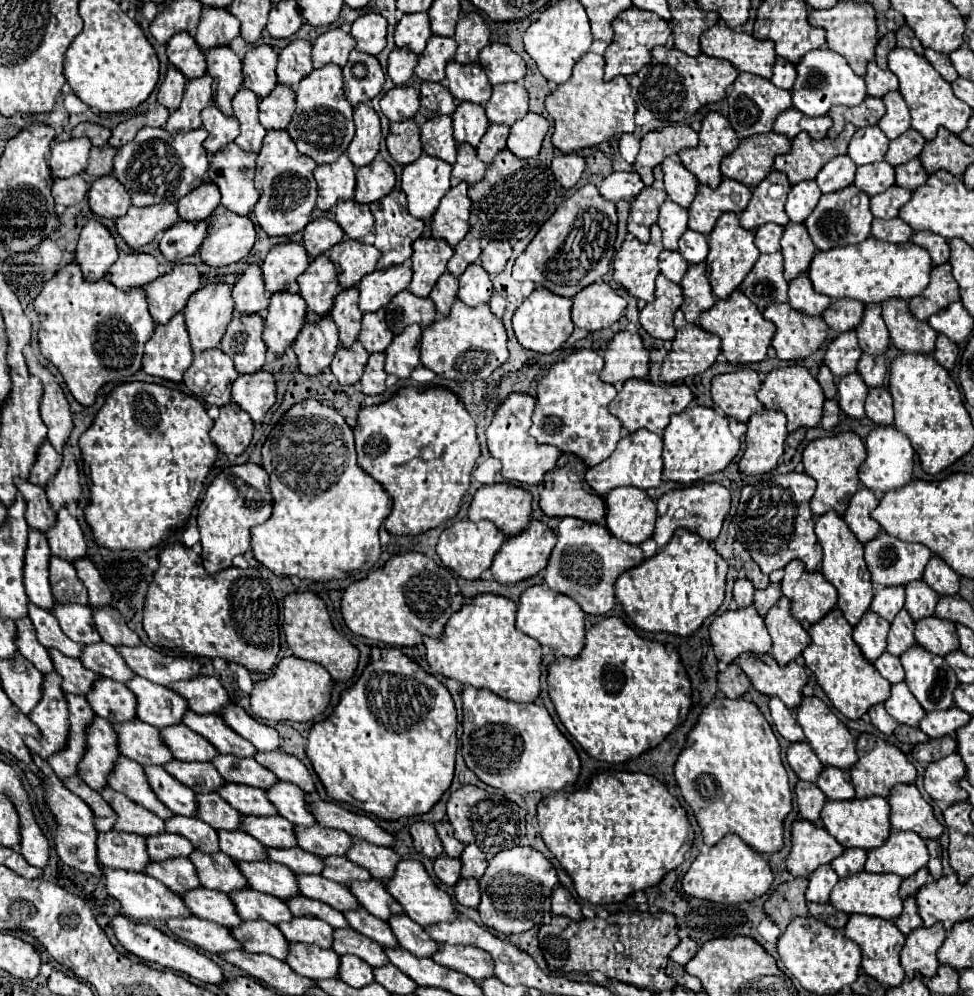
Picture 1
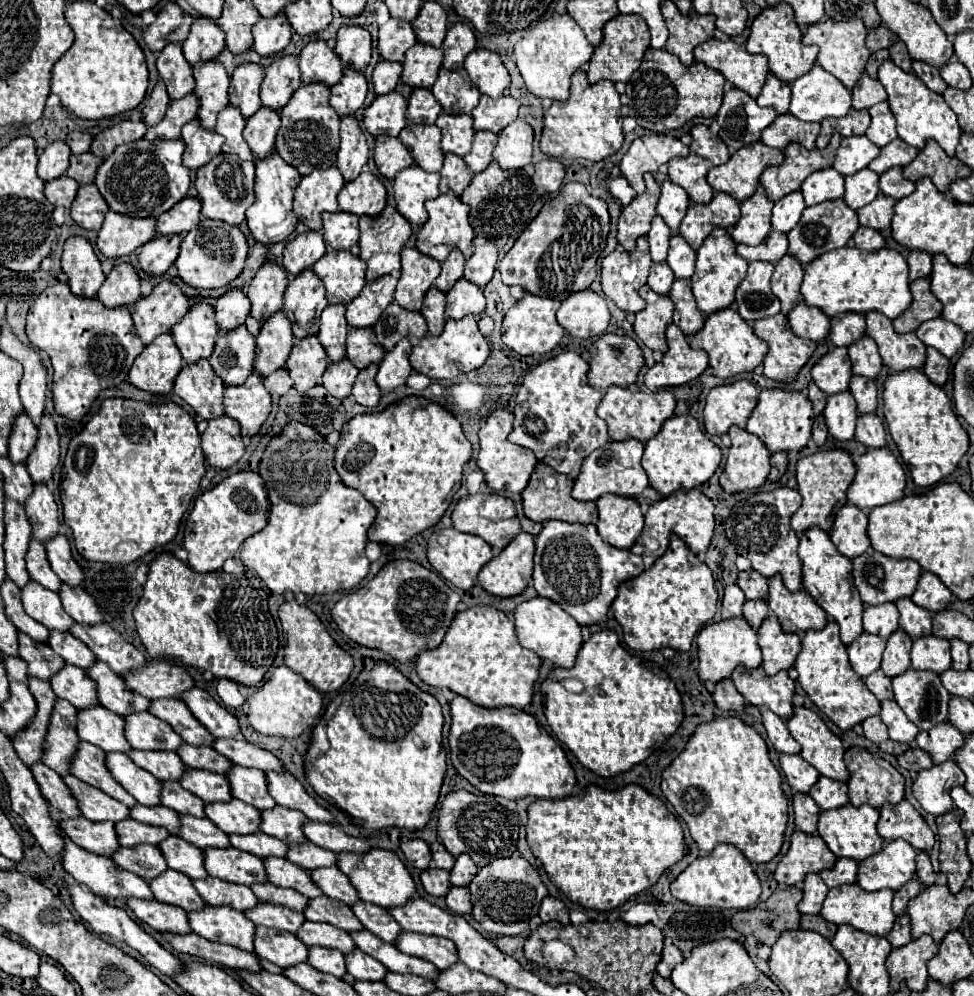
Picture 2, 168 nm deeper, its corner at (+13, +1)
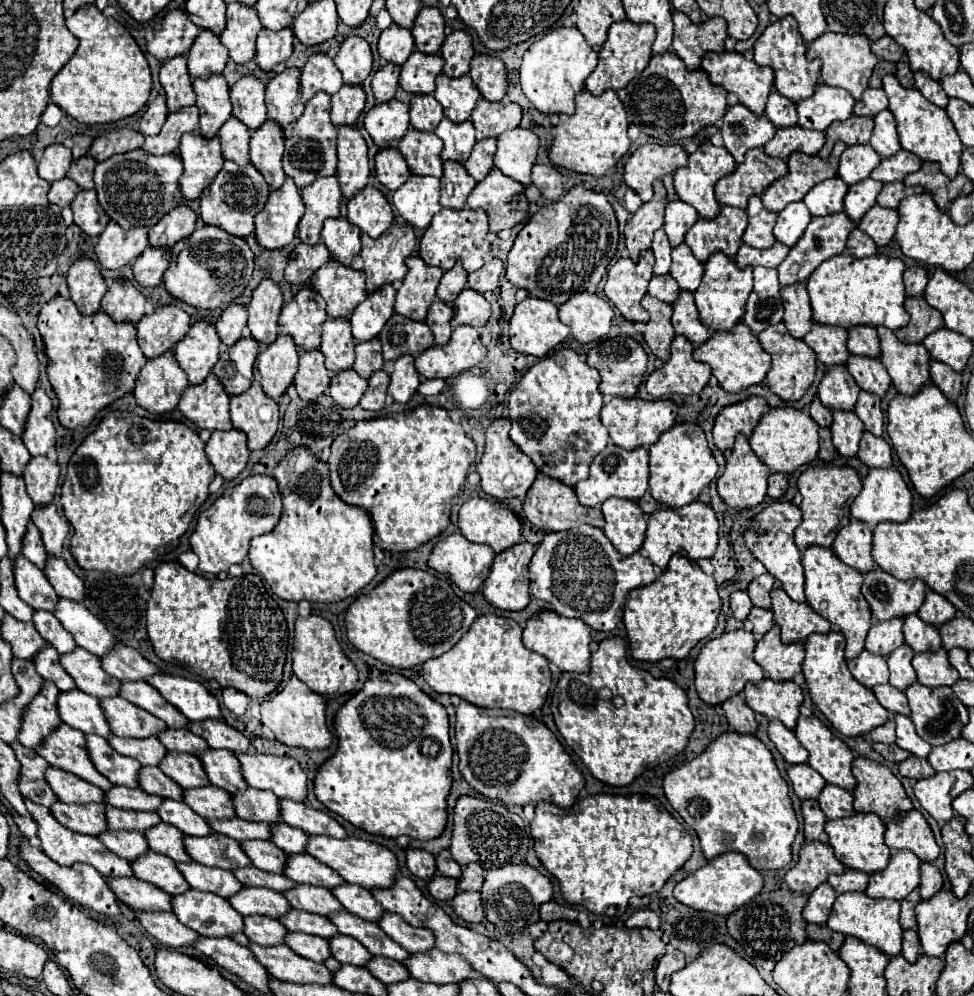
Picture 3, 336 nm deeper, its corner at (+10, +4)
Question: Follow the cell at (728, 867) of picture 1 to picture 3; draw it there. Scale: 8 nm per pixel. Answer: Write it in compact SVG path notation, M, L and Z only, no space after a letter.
M724 853L724 855L708 861L696 873L688 875L684 881L680 881L674 889L674 897L680 903L684 903L696 911L706 911L706 913L714 913L714 915L730 915L740 905L744 905L746 901L756 897L756 893L762 891L762 885L764 885L764 881L762 881L760 873L748 865L748 859L742 853Z

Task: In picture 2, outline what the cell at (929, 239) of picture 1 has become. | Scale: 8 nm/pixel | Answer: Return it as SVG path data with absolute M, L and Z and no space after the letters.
M911 250L909 252L909 278L917 280L917 278L925 278L931 274L931 254L925 250Z

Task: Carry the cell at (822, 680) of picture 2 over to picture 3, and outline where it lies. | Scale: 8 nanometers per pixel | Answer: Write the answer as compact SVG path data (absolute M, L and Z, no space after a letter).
M830 631L826 635L816 633L806 639L804 647L806 647L806 657L802 673L806 677L810 697L838 733L842 733L844 737L858 737L866 735L868 731L888 721L890 713L878 703L874 693L870 689L864 689L850 675L844 661L844 637L838 631Z

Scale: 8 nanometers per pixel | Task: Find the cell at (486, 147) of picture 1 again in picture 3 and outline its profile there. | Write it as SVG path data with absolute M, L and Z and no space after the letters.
M478 141L472 149L470 159L464 163L466 171L474 177L474 181L482 181L492 169L494 169L494 153L496 153L496 141Z

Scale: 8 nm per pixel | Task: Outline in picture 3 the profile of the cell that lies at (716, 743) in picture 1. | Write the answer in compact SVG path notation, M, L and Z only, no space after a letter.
M734 731L720 735L700 757L684 763L664 777L664 793L672 809L688 827L696 831L708 861L728 851L746 855L748 863L758 871L782 869L792 861L792 843L798 833L798 819L792 809L788 785L782 779L772 753L754 735L742 735Z

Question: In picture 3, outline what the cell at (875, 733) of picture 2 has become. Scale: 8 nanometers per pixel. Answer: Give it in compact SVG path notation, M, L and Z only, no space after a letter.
M888 719L884 725L872 729L872 731L870 731L872 741L876 741L876 743L886 743L886 745L894 745L894 741L896 741L896 737L894 737L894 727L896 727L894 719Z

